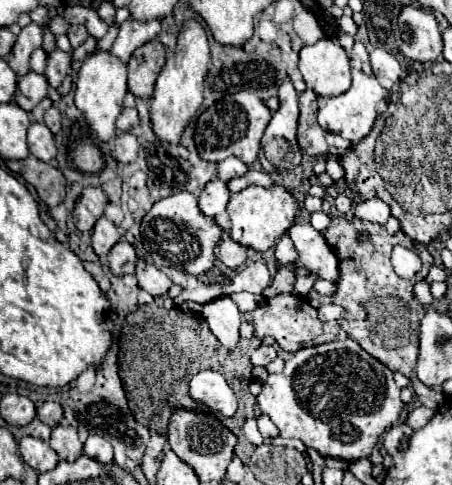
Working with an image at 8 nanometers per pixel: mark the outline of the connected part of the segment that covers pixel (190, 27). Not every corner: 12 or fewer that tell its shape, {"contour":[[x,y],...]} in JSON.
{"contour":[[184,23],[156,79],[150,123],[180,143],[202,105],[206,31]]}

